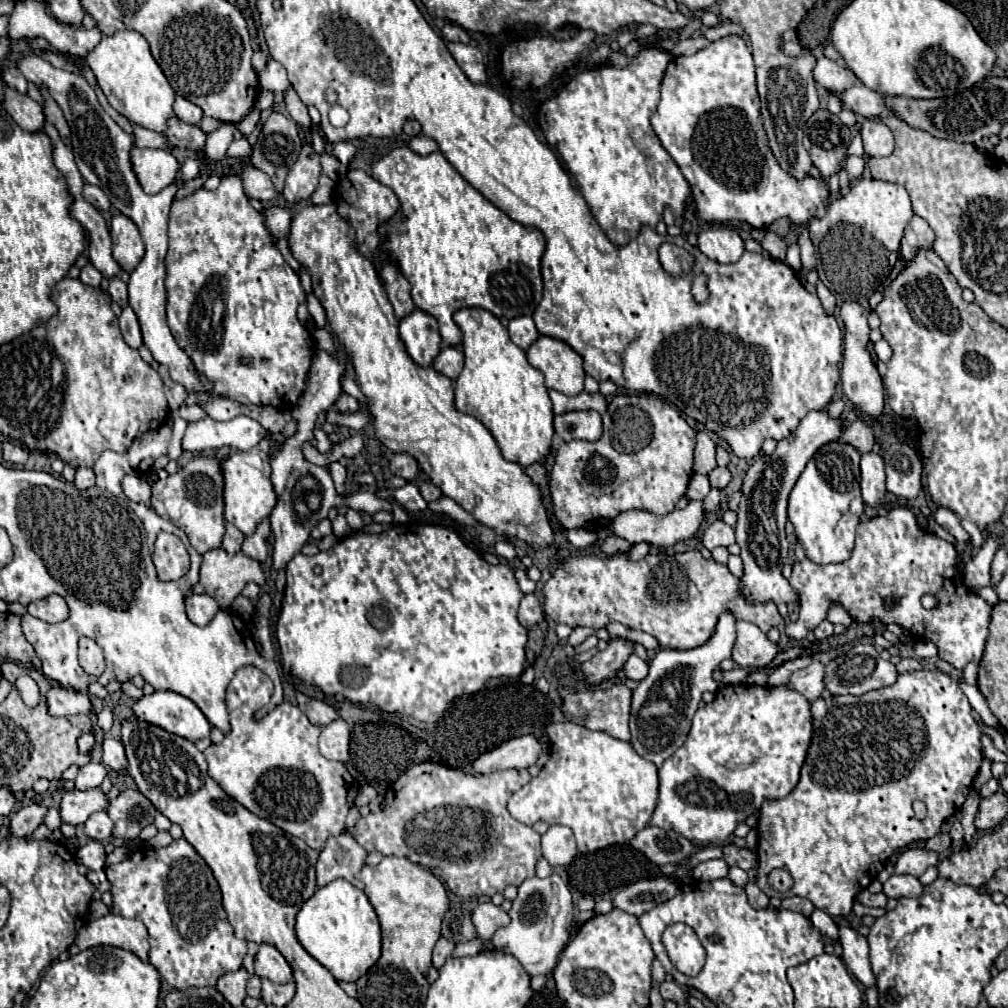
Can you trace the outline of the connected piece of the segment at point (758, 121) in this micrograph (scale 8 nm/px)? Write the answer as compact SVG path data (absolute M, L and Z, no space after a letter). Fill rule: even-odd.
M727 35L727 37L721 37L719 41L713 41L709 47L697 51L695 55L689 55L689 57L673 57L665 69L665 75L663 75L663 81L661 81L661 101L657 105L657 111L653 113L651 117L651 127L655 131L655 135L659 137L661 145L665 147L665 151L673 157L673 161L679 165L681 173L685 175L685 179L689 181L691 189L693 189L693 197L695 197L695 203L697 203L697 211L701 215L701 219L709 221L709 223L723 223L723 221L745 221L749 223L751 227L755 229L767 229L775 219L781 219L781 217L787 217L793 225L801 227L805 225L807 221L815 219L815 217L823 217L825 211L827 211L827 201L829 201L829 187L827 187L827 181L823 177L813 177L813 175L805 175L803 179L793 179L787 171L781 169L781 165L777 163L773 151L769 149L769 141L767 141L767 135L765 135L765 129L763 129L763 119L761 119L761 113L759 113L759 93L757 93L757 85L755 85L755 67L753 67L753 57L751 57L751 51L745 43L743 37L739 35Z

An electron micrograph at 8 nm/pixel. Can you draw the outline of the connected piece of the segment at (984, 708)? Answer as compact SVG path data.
M963 678L959 679L958 683L962 691L967 696L971 707L974 708L977 711L977 713L979 713L980 717L983 719L983 722L989 726L993 726L999 731L1004 729L1000 725L998 719L990 711L986 699L979 691L978 686L966 684Z

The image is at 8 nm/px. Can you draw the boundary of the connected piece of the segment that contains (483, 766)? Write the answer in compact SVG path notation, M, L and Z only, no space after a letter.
M521 735L515 739L505 741L503 745L495 747L489 753L483 753L475 763L473 769L477 773L491 773L503 769L521 769L531 767L537 763L537 757L545 751L545 745L533 735Z

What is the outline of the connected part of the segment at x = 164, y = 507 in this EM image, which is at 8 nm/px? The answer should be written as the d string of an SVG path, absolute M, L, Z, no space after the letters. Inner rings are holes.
M199 455L193 457L183 469L167 479L159 479L153 485L151 507L163 517L177 525L187 533L191 545L199 555L221 547L221 539L225 535L225 517L223 517L223 475L221 475L221 459L219 455Z

